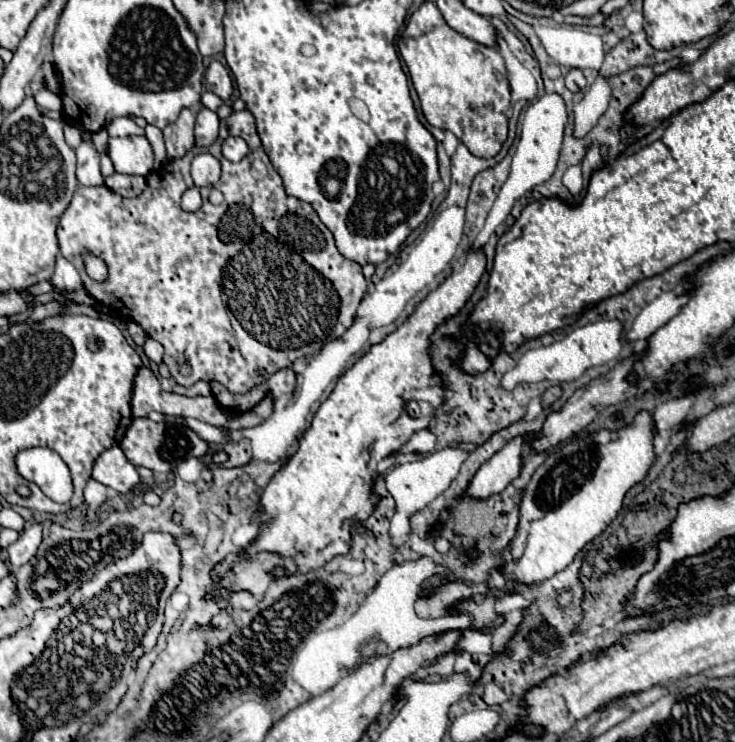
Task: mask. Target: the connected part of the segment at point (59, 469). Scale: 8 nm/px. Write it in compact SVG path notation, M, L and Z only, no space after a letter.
M46 447L24 449L14 457L18 473L36 483L52 501L66 503L72 497L72 479L66 463Z

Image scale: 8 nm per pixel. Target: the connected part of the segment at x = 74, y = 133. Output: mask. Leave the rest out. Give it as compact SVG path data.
M66 123L66 125L64 125L64 137L66 137L66 143L68 143L72 149L76 149L76 147L82 143L80 129L78 129L78 127L74 127L74 125L70 125L70 123Z

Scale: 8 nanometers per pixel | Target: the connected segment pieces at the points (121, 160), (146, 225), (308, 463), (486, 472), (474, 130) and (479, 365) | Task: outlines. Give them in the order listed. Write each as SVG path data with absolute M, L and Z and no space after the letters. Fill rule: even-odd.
M110 137L108 157L118 173L146 177L152 171L154 153L146 137Z
M234 111L230 117L226 117L220 125L220 137L218 141L214 141L214 145L210 147L194 147L190 149L190 153L186 153L184 157L180 159L174 159L174 161L168 161L164 167L152 171L148 177L146 177L146 189L134 197L134 199L126 199L126 197L118 197L118 193L106 189L106 185L100 185L100 187L78 187L78 191L74 193L74 199L72 203L68 205L68 209L64 211L62 219L59 221L57 228L57 239L59 244L60 253L78 269L80 277L82 277L82 283L86 287L86 291L102 305L106 307L112 307L116 311L124 311L130 315L130 319L134 319L136 323L140 323L140 327L146 331L148 337L160 341L164 345L164 363L168 365L172 377L176 379L178 385L184 385L184 387L190 387L194 381L218 381L222 383L228 391L232 393L246 393L250 391L254 385L266 381L272 373L276 373L278 369L284 369L284 367L290 367L296 359L300 357L306 357L306 355L312 355L316 351L320 351L326 343L330 343L332 339L338 339L354 321L354 315L356 315L356 309L366 293L366 279L362 275L362 267L356 263L356 261L350 261L346 257L342 257L334 245L334 237L332 233L326 229L326 225L318 219L318 221L310 221L308 217L300 215L300 213L310 213L316 217L316 211L312 209L312 205L296 199L296 197L290 197L284 193L284 187L282 187L282 179L280 175L272 169L270 165L270 159L266 157L264 149L262 149L262 143L260 143L260 137L256 133L256 125L254 125L254 117L250 111ZM230 135L240 135L248 147L250 147L250 153L238 161L238 163L232 163L228 159L222 157L220 153L220 145L226 137ZM198 153L212 153L216 155L216 159L222 163L222 177L220 181L214 185L218 191L222 191L224 195L224 203L220 205L212 205L208 201L208 187L202 187L200 193L202 193L202 207L196 211L196 213L188 213L182 209L180 205L180 197L186 189L192 189L192 177L190 177L190 161L198 155ZM84 251L90 251L98 257L102 257L106 263L108 263L108 269L110 269L110 277L104 281L104 283L96 283L92 281L86 271L84 271L84 263L82 263L82 253ZM178 361L186 361L190 367L192 367L192 375L190 377L182 377L178 373L178 367L176 363Z
M470 249L458 273L452 273L438 289L428 293L426 299L416 307L416 311L394 333L390 333L382 343L372 345L372 349L338 379L330 397L316 411L310 429L300 437L296 455L292 455L290 461L266 485L260 499L260 521L264 523L264 527L258 539L246 549L246 553L278 551L280 555L292 559L300 573L308 573L320 569L332 557L346 555L350 551L350 527L358 521L366 521L366 517L378 503L378 497L370 493L376 465L384 457L394 455L414 433L426 429L432 421L432 415L420 419L410 417L406 411L408 401L422 399L428 401L434 409L444 403L444 381L432 367L430 335L436 331L438 325L462 311L462 307L478 287L484 269L486 255L480 249Z
M516 437L502 451L498 451L490 461L486 461L474 475L466 495L486 499L494 493L500 493L508 483L512 483L522 467L520 453L524 443L526 437Z
M424 1L418 11L414 11L406 23L402 37L398 39L398 51L408 67L412 85L420 97L422 113L426 121L438 129L452 131L472 155L476 157L494 157L508 135L508 117L506 111L510 109L510 85L506 75L506 65L502 55L486 45L480 45L460 33L456 33L444 17L440 15L438 7L432 1Z
M468 345L466 355L462 359L462 367L466 373L482 373L490 367L490 361L478 351L476 345Z

